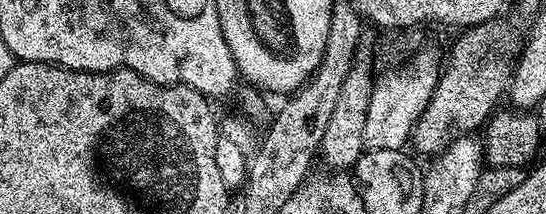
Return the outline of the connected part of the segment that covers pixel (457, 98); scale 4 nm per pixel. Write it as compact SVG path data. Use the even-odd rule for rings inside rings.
M486 21L483 25L475 25L469 31L462 31L459 35L458 39L455 41L454 46L450 49L450 62L445 62L444 68L441 70L440 76L438 78L438 86L436 87L436 91L432 95L432 99L428 103L428 107L425 111L420 115L420 119L414 125L414 132L412 134L412 145L415 145L416 148L419 149L422 153L430 153L429 155L437 155L442 152L443 149L446 148L447 145L456 137L457 135L470 135L475 131L473 129L478 128L478 130L485 126L486 122L490 120L492 114L495 112L496 106L494 104L497 103L498 100L503 100L504 94L507 92L508 86L510 84L510 79L512 76L512 61L506 57L498 57L501 53L510 53L514 49L514 45L510 42L510 37L506 33L501 33L500 30L494 29L496 27L494 21Z

